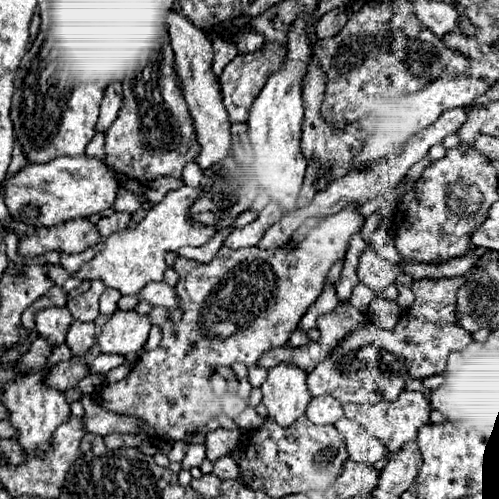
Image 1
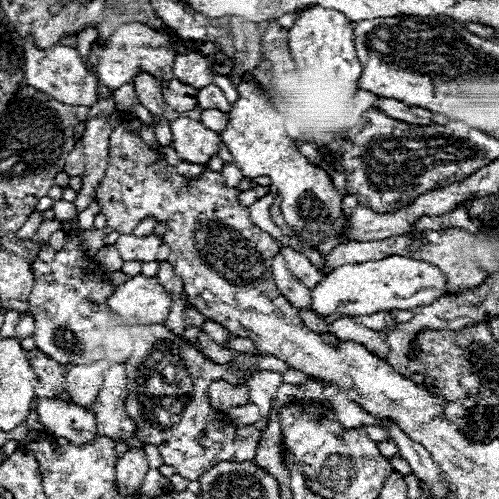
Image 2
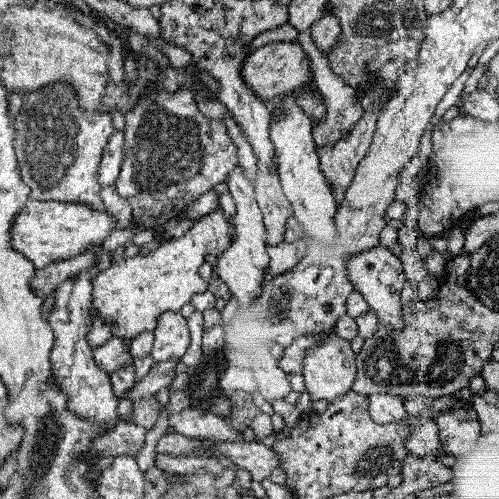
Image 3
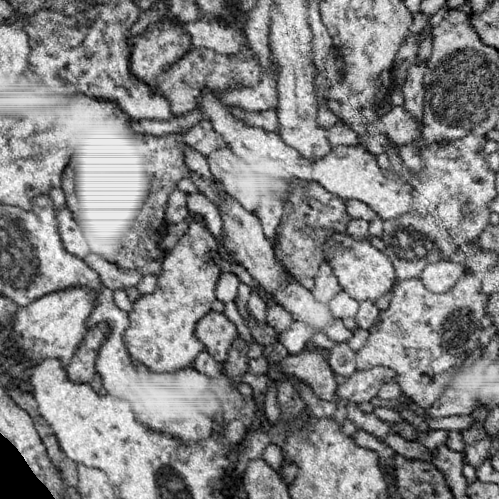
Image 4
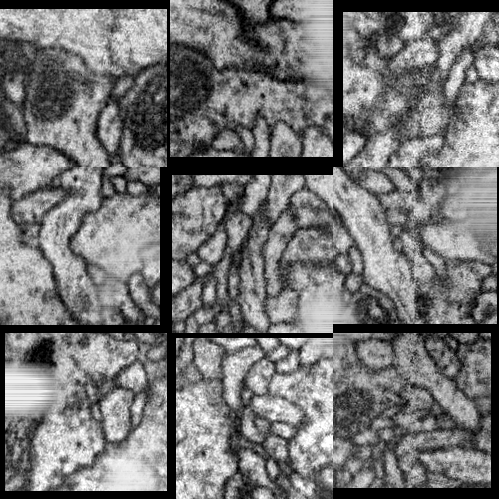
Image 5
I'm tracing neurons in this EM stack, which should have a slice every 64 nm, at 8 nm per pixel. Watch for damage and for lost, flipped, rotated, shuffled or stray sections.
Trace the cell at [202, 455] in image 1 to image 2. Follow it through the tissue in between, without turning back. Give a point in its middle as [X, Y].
[63, 210]

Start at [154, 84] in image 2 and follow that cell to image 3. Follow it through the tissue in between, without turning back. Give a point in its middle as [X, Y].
[161, 375]

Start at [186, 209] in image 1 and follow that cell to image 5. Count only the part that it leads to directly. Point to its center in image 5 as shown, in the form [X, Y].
[124, 225]

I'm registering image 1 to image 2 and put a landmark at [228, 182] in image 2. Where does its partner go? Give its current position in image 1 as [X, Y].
[169, 295]

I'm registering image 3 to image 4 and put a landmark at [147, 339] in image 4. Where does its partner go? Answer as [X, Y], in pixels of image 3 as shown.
[110, 298]

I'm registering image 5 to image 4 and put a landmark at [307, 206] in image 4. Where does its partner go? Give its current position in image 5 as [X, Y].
[323, 235]

